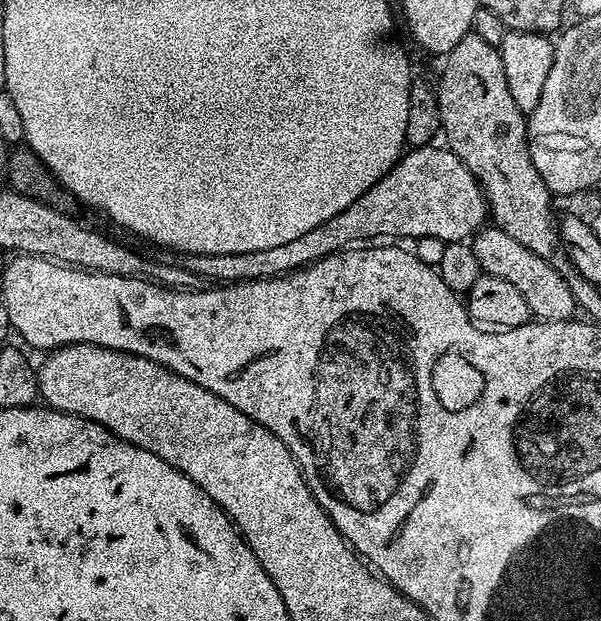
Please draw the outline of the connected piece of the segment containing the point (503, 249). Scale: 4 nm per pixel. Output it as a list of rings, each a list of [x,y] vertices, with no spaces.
[[[484,228],[471,239],[470,245],[474,256],[478,256],[481,271],[511,284],[522,295],[522,300],[526,300],[528,313],[533,319],[542,322],[567,322],[573,317],[572,313],[577,313],[578,307],[568,287],[567,277],[558,273],[549,259],[518,244],[514,236],[506,236],[506,232],[495,228]]]

